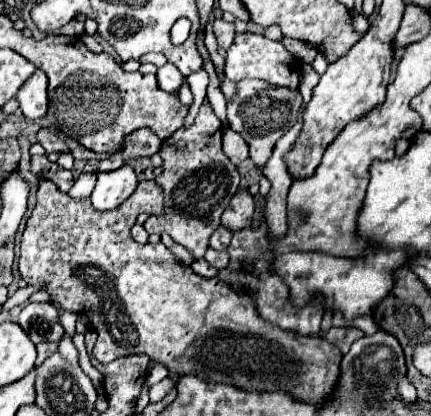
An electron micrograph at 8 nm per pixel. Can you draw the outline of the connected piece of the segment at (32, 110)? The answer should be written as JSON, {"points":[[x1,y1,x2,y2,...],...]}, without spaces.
{"points":[[35,70,35,74,21,86,17,92,17,102,25,114,25,118,37,120,47,112,47,76,43,70]]}

